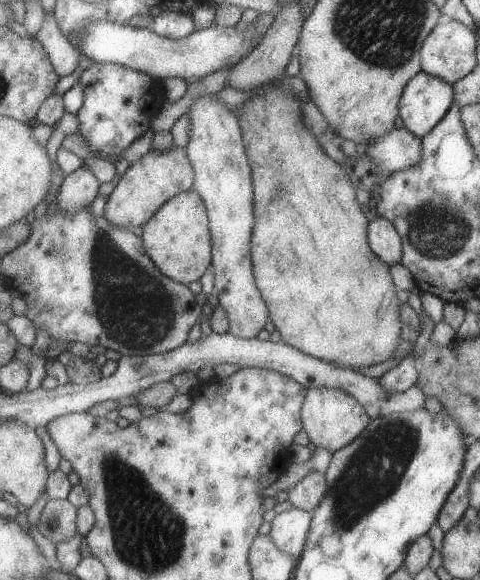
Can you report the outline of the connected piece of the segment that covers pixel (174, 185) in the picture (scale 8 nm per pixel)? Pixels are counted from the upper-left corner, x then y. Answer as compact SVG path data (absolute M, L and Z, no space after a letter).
M174 148L169 152L152 149L121 177L106 205L106 217L116 225L133 230L145 225L177 195L195 189L196 172L185 148Z

